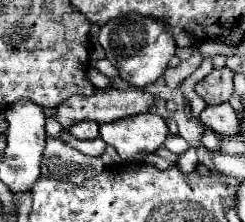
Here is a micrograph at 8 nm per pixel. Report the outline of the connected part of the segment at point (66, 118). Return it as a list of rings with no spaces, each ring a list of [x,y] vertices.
[[[98,90],[92,96],[72,96],[60,108],[56,120],[68,130],[72,124],[80,120],[114,122],[126,116],[148,112],[154,104],[156,96],[144,90]]]

